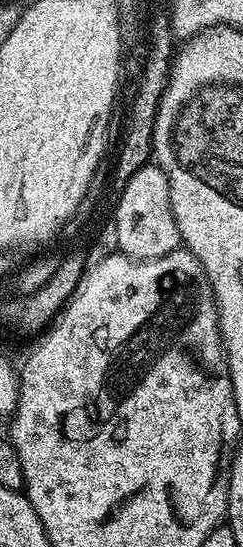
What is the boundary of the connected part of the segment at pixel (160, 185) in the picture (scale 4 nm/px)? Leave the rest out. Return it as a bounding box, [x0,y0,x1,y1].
[112,165,182,259]

